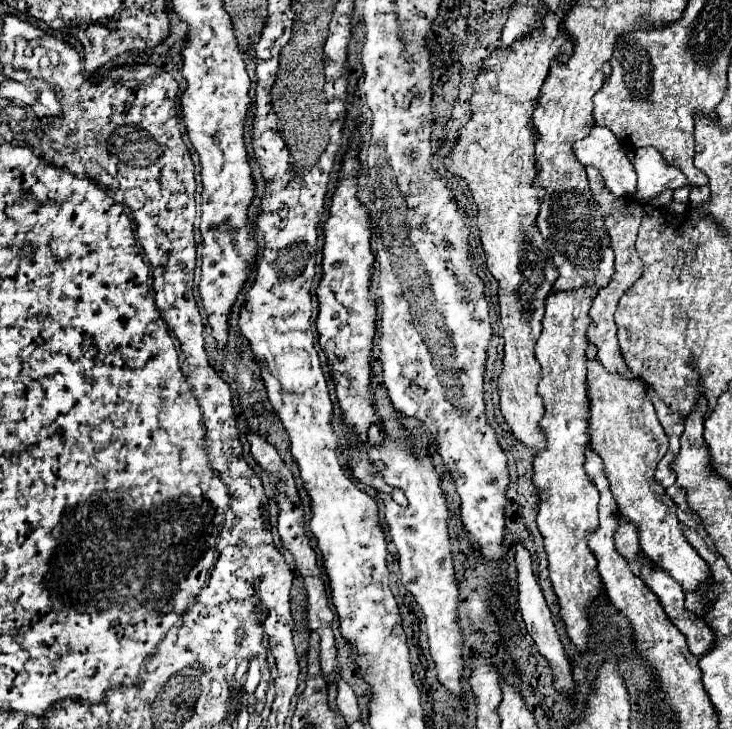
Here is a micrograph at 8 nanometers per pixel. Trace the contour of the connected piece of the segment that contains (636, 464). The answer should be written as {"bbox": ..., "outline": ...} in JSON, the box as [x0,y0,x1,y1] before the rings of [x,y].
{"bbox":[588,359,708,591],"outline":[[[596,359],[588,361],[588,395],[592,401],[592,417],[588,427],[590,441],[594,451],[604,461],[604,471],[622,517],[636,523],[640,549],[662,571],[676,579],[684,591],[696,589],[708,581],[708,565],[684,537],[676,503],[654,481],[656,465],[668,451],[668,435],[660,427],[652,403],[646,399],[644,387],[620,375],[606,373],[602,363]]]}

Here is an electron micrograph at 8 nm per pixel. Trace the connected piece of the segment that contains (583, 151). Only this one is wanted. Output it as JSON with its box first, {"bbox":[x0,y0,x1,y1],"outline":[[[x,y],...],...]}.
{"bbox":[574,127,636,197],"outline":[[[594,127],[588,137],[574,145],[574,153],[584,167],[596,167],[604,185],[616,197],[634,197],[636,171],[626,157],[624,145],[610,129]]]}

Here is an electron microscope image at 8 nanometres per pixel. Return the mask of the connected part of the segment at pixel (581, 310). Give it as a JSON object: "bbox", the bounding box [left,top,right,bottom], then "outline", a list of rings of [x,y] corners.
{"bbox":[532,287,602,651],"outline":[[[590,287],[576,289],[576,291],[564,291],[564,293],[550,293],[546,299],[546,313],[542,321],[542,335],[536,343],[536,359],[540,361],[540,383],[538,383],[538,395],[544,401],[544,415],[540,419],[542,433],[546,437],[546,449],[538,451],[534,457],[534,477],[532,483],[540,495],[540,507],[538,507],[538,529],[544,537],[544,547],[548,553],[548,571],[552,587],[560,601],[560,613],[568,627],[568,635],[574,641],[574,645],[584,651],[588,637],[582,637],[582,625],[586,623],[586,609],[590,601],[594,601],[602,591],[602,581],[596,571],[596,557],[586,545],[586,533],[594,531],[598,523],[598,491],[588,479],[584,471],[584,451],[588,443],[586,433],[586,419],[588,419],[588,407],[586,407],[586,325],[590,323],[588,311],[592,305],[594,291]]]}

